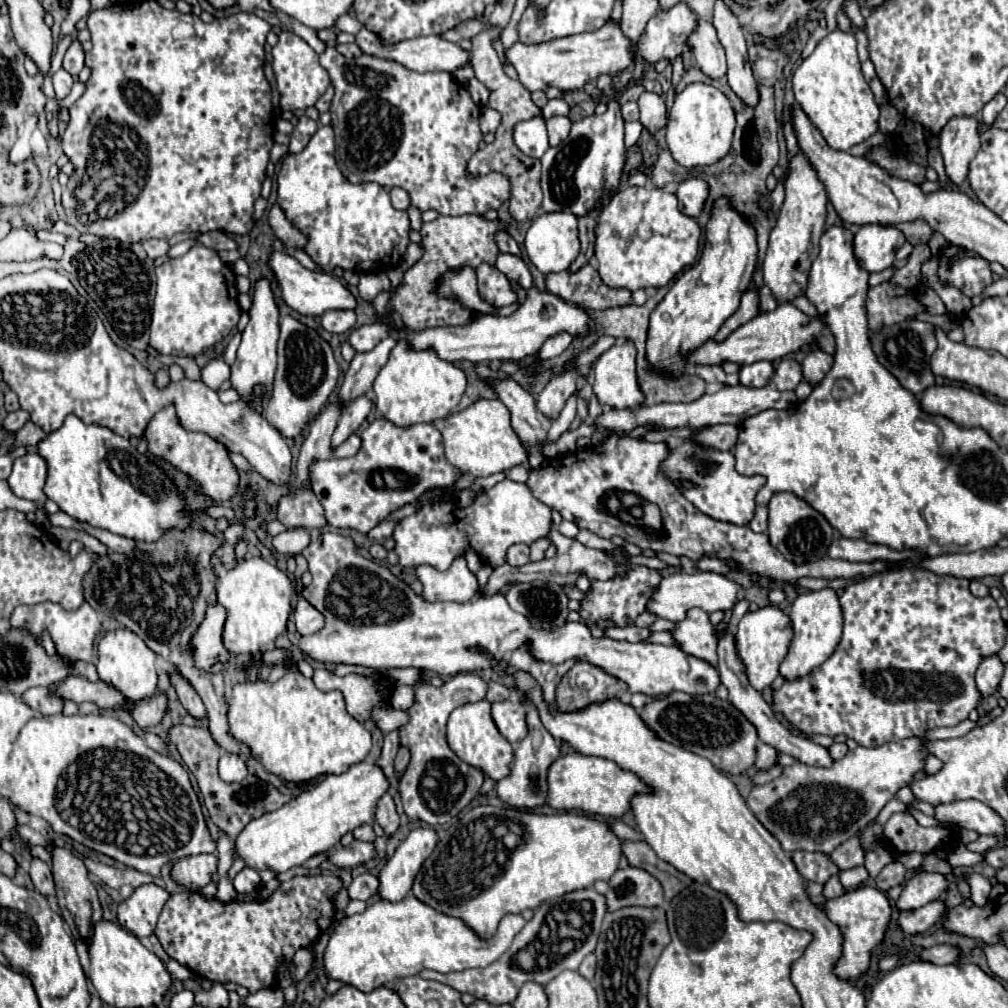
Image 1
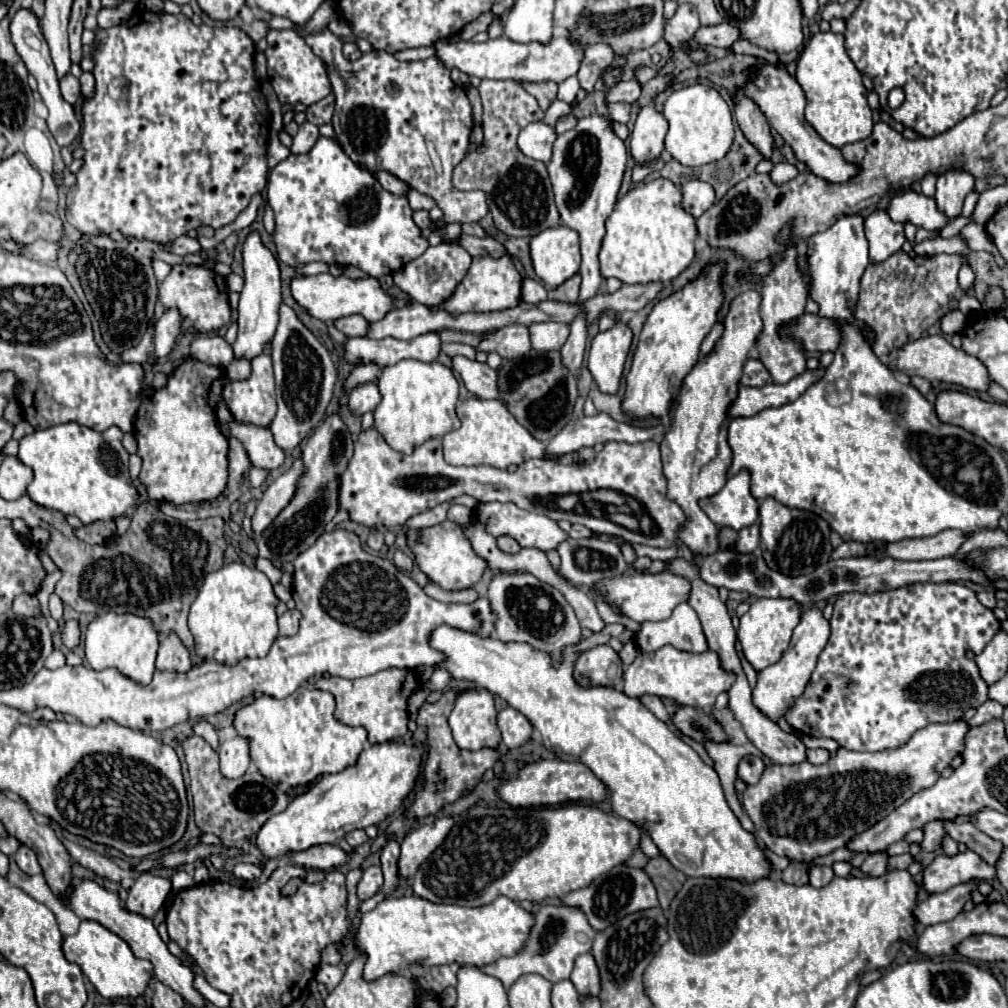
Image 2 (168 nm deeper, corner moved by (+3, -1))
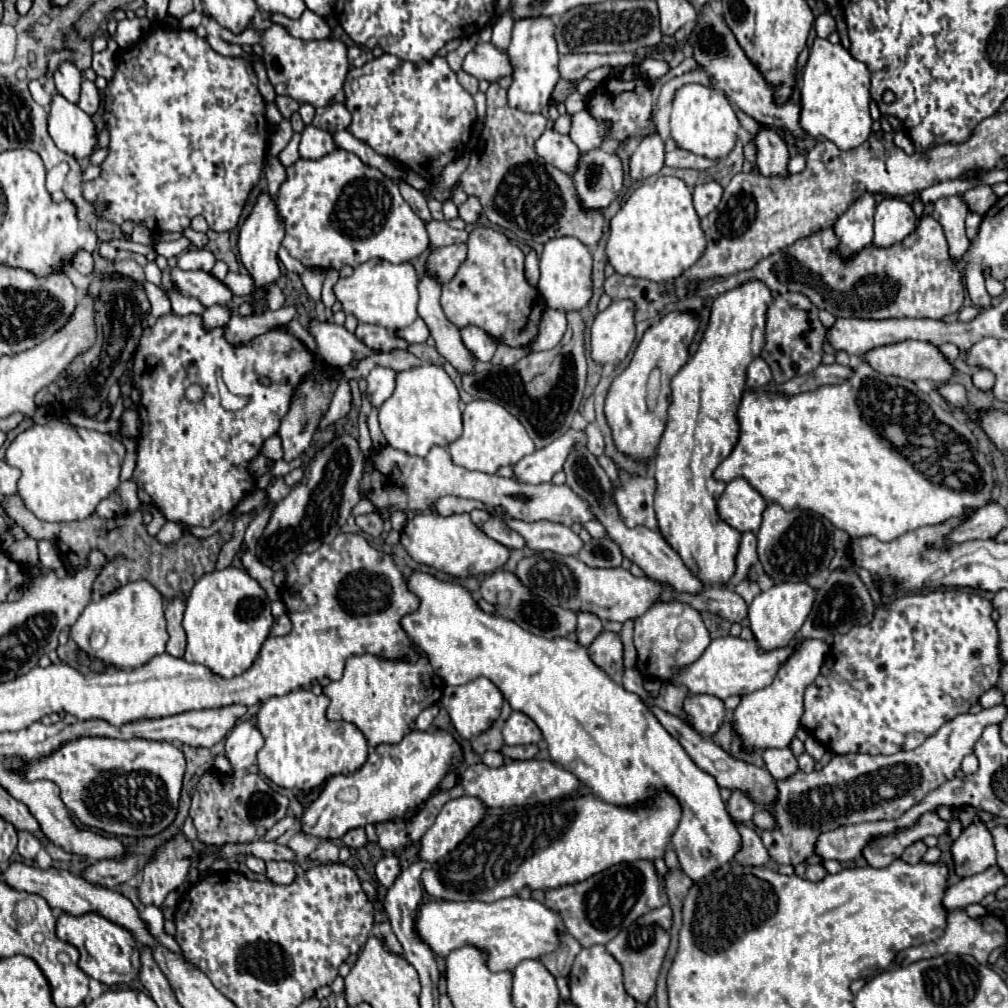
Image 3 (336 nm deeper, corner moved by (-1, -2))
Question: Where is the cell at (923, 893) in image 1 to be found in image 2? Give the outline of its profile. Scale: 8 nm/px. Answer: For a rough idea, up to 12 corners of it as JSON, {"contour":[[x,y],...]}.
{"contour":[[972,850],[936,856],[922,872],[928,894],[968,880],[992,880],[996,868]]}

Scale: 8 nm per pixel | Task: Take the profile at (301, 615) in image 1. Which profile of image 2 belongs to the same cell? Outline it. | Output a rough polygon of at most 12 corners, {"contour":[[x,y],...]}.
{"contour":[[286,610],[278,618],[280,636],[298,632],[302,612]]}

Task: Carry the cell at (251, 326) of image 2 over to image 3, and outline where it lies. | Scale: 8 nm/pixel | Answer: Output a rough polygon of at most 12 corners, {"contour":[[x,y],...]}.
{"contour":[[262,191],[240,225],[240,261],[256,279],[254,299],[280,275],[284,239],[276,201]]}

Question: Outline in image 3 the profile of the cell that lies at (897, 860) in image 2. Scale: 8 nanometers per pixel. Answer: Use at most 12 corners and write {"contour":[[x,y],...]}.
{"contour":[[916,841],[902,853],[902,861],[918,863],[926,853],[924,841]]}

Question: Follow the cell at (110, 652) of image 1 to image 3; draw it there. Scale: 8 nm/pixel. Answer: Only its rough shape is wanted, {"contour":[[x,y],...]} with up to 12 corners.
{"contour":[[134,581],[90,601],[70,639],[110,667],[164,653],[164,597]]}

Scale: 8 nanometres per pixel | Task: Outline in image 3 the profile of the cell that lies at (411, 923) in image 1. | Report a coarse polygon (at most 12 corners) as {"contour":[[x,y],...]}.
{"contour":[[536,899],[430,901],[416,931],[446,957],[490,953],[490,971],[558,949],[558,911]]}

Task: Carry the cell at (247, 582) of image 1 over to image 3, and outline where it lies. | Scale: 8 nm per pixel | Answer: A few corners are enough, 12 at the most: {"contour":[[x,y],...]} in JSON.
{"contour":[[244,569],[202,575],[186,597],[186,661],[236,677],[274,617]]}

